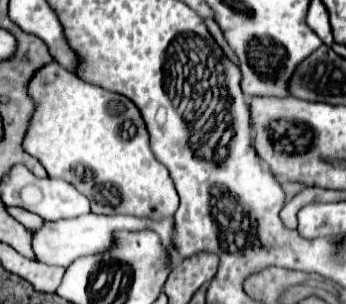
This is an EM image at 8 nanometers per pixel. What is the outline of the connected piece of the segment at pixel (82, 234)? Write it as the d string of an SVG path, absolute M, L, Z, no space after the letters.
M87 213L75 219L59 219L59 221L45 221L39 229L31 231L31 247L35 251L35 257L47 265L61 265L67 267L77 257L83 255L99 255L105 253L113 245L113 233L115 231L141 231L141 229L153 229L169 253L173 253L171 247L171 219L165 221L147 221L147 219L135 219L125 215L95 215Z

